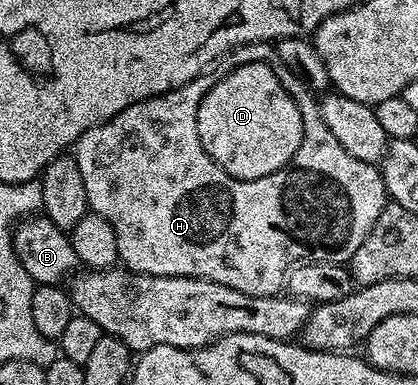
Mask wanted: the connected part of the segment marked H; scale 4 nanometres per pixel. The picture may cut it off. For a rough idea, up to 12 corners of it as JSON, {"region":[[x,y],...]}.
{"region":[[271,43],[303,117],[278,171],[206,154],[206,76],[74,143],[136,274],[268,296],[349,263],[388,195]]}

